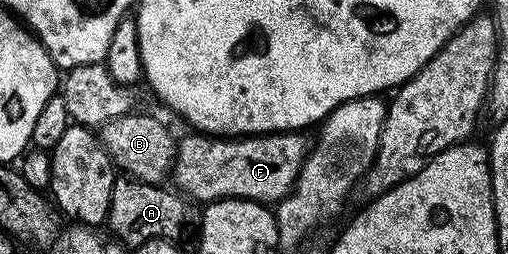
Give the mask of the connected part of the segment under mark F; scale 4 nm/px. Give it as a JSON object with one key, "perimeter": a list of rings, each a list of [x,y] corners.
{"perimeter":[[[300,131],[240,138],[192,135],[177,140],[177,162],[171,180],[184,195],[197,202],[230,198],[280,202],[292,192],[305,157],[311,151],[310,141],[305,141]]]}

